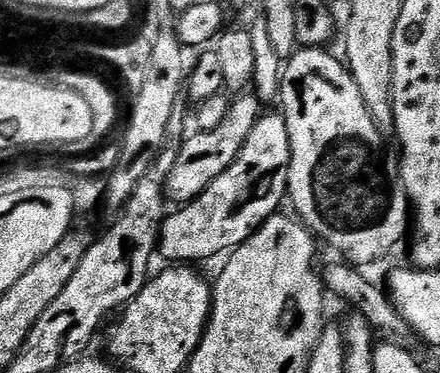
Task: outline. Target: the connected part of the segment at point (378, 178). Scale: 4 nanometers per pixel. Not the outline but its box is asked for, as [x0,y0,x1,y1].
[277,48,408,263]

